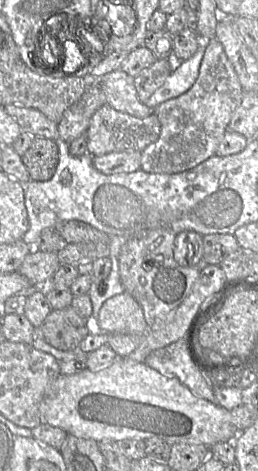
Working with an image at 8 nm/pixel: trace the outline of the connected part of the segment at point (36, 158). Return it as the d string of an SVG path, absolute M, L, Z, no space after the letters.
M35 137L22 156L31 180L49 181L55 174L59 162L59 149L55 140Z

